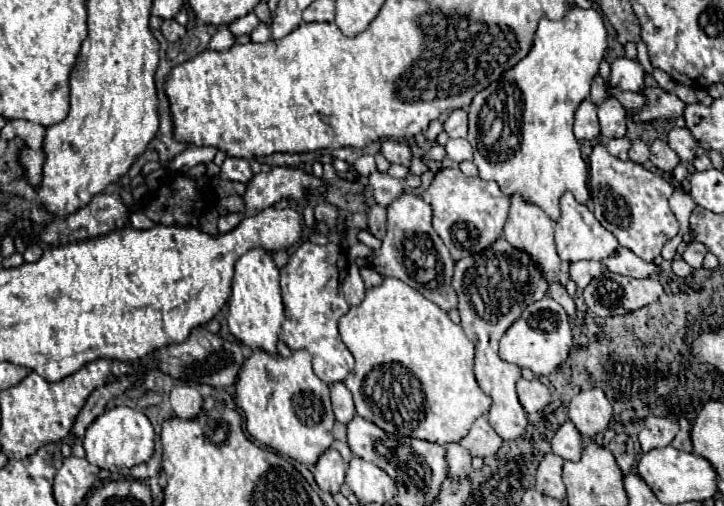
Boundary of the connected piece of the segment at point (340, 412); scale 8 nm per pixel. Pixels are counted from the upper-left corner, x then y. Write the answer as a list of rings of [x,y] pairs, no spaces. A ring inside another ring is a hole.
[[[333,383],[331,387],[331,403],[333,403],[333,413],[339,423],[349,423],[351,417],[355,415],[355,405],[349,389],[343,383]]]

